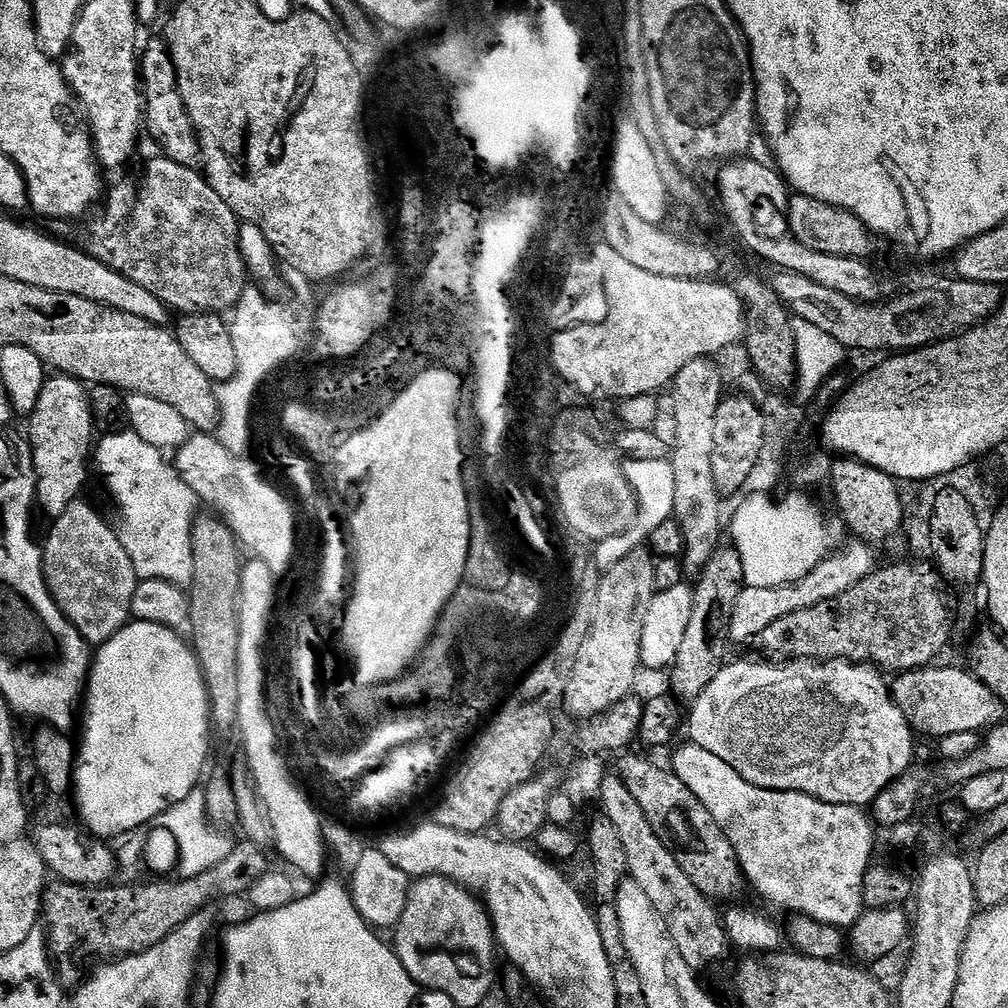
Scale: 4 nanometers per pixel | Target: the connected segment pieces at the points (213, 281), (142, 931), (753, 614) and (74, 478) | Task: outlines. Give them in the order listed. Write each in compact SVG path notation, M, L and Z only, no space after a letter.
M163 154L157 157L145 166L140 180L124 180L109 194L108 201L106 196L100 216L91 217L92 237L86 250L98 262L106 262L110 270L118 270L130 282L150 290L173 313L224 314L235 308L250 280L240 253L238 217L196 168L182 166Z
M244 838L222 862L197 877L152 878L156 880L149 884L136 884L133 888L49 883L44 889L42 924L46 929L48 955L54 961L57 980L65 989L75 989L85 979L86 969L93 962L111 962L155 948L194 913L209 907L215 896L243 897L258 878L270 871L264 851L261 845Z
M845 543L839 550L833 551L832 555L826 557L818 566L814 566L814 570L806 574L806 578L798 578L798 582L790 582L786 586L745 586L742 594L738 594L738 602L734 602L732 611L735 643L755 641L762 634L762 630L766 630L766 626L774 626L778 618L786 618L786 614L794 614L794 610L818 606L818 602L838 598L838 594L846 594L846 590L862 582L862 578L866 578L877 567L878 561L872 553L875 551L867 543L852 543L856 544Z
M52 374L45 379L44 385L42 386L42 394L38 394L38 406L34 406L34 410L27 417L28 420L28 444L32 447L32 453L30 453L30 459L32 461L32 467L36 470L37 481L44 482L49 480L53 484L53 488L43 489L42 496L48 500L60 500L59 507L61 509L69 508L72 501L77 499L81 495L80 491L84 488L84 483L88 480L88 464L90 468L90 457L94 452L94 436L92 440L92 432L94 433L94 421L92 419L92 403L88 401L89 389L85 387L81 381L75 380L73 376L66 376L63 374Z

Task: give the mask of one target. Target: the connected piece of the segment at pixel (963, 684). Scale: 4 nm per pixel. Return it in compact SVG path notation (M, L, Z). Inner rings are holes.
M929 666L901 672L895 677L896 684L894 680L891 685L890 691L896 704L917 733L925 731L936 734L938 738L963 732L983 733L1005 719L1005 701L998 700L971 671L940 667Z

